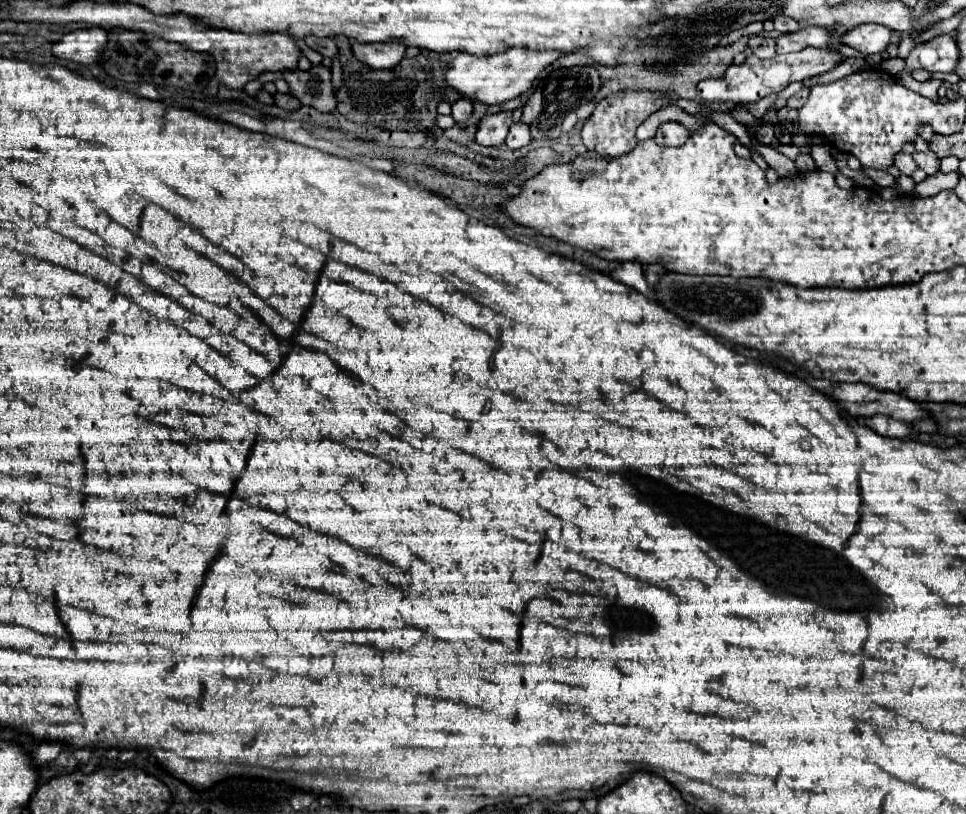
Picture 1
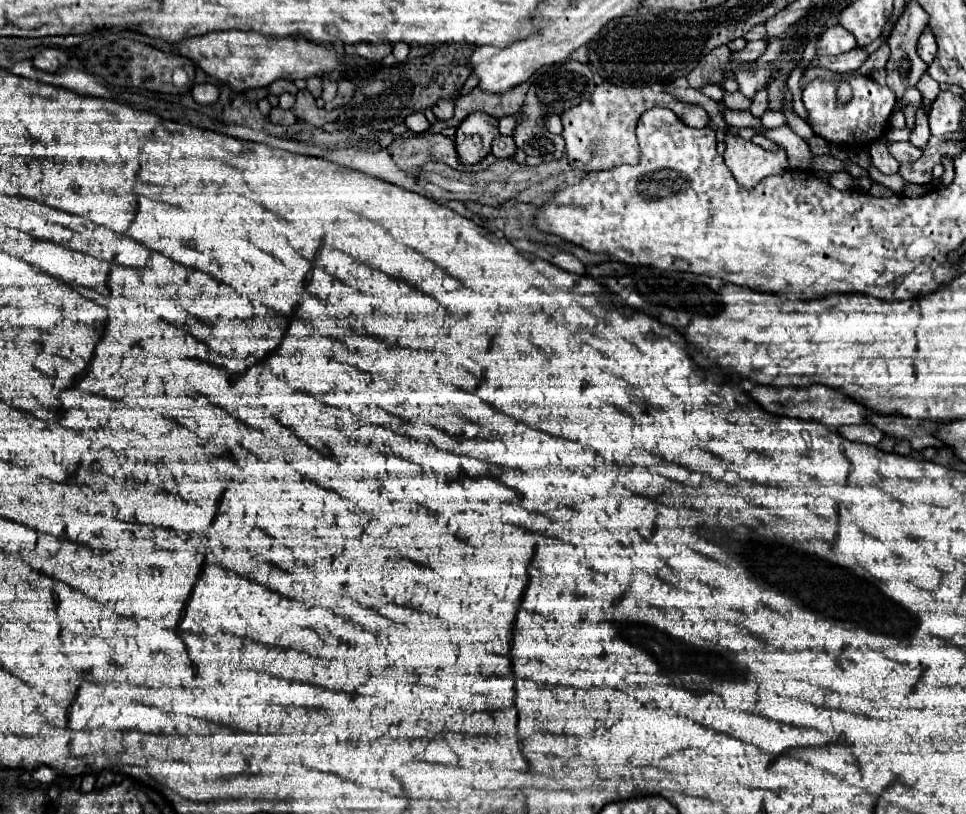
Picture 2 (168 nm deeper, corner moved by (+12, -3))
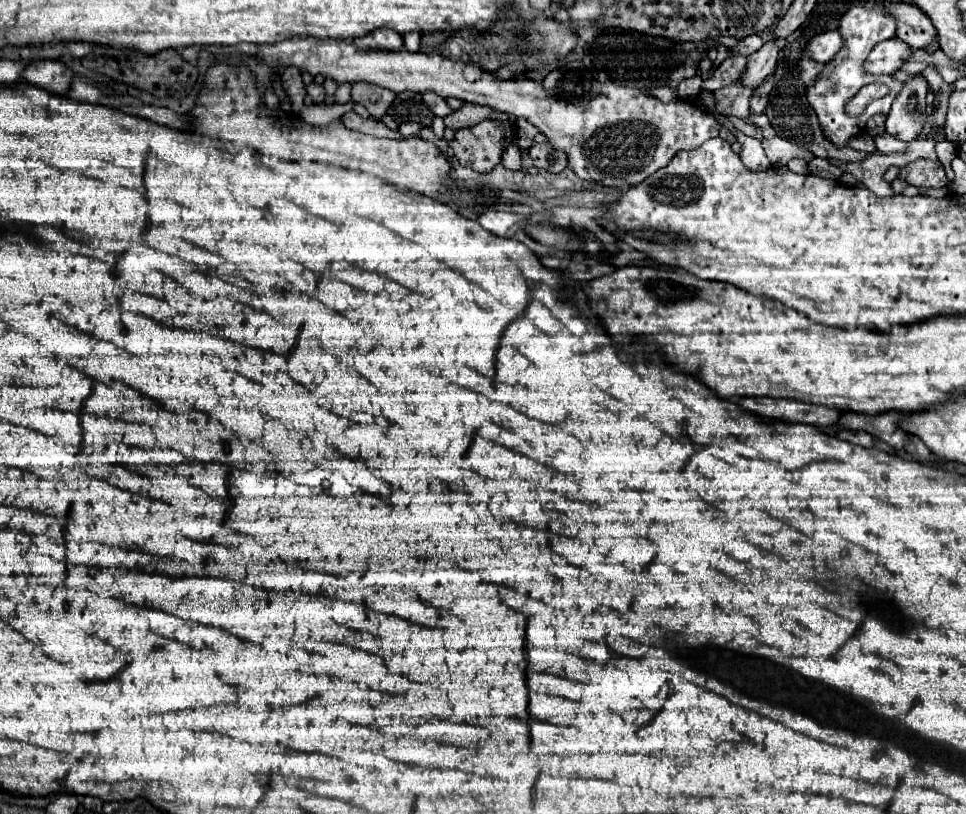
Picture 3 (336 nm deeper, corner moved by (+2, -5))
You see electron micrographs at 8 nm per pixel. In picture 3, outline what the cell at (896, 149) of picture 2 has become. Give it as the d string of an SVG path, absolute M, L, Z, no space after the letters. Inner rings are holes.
M886 132L880 134L880 136L876 136L874 142L876 142L878 152L884 152L884 154L902 152L902 150L906 150L906 146L908 146L908 142L902 142L902 140L898 140L898 138L894 138L894 136L886 134Z

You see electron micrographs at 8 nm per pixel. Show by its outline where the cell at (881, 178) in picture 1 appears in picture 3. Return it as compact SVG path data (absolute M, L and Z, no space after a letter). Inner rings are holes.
M780 136L762 140L762 146L774 166L786 166L788 160L792 160L792 158L802 158L804 162L814 160L814 154L810 154L808 150L802 150L802 146L794 146L794 142L780 138Z

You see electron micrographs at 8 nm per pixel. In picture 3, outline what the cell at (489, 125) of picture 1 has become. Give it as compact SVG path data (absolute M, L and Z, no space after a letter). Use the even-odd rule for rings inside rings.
M482 120L476 126L462 128L456 132L456 138L450 142L450 148L454 150L454 158L462 164L468 166L480 174L490 172L496 164L502 160L502 152L514 142L514 126L508 120Z

